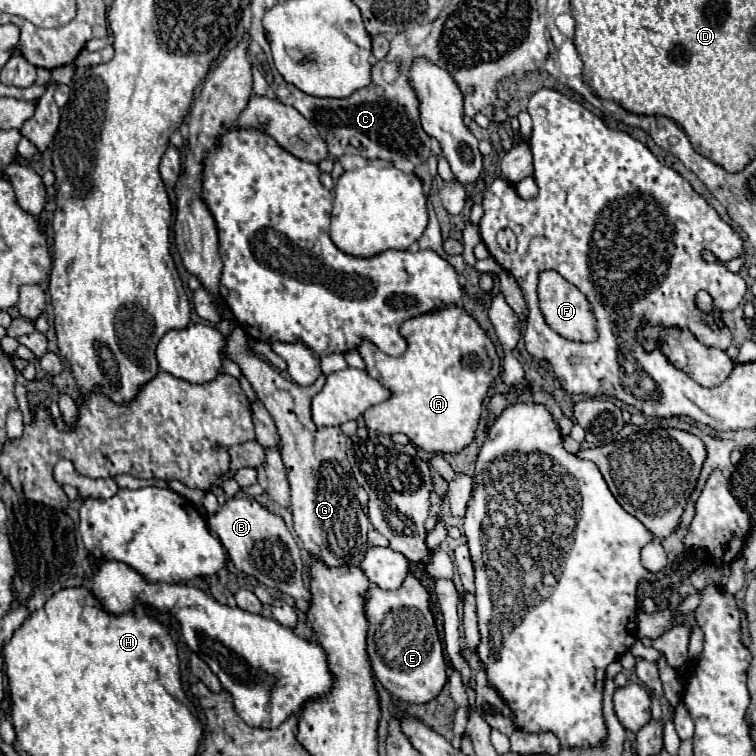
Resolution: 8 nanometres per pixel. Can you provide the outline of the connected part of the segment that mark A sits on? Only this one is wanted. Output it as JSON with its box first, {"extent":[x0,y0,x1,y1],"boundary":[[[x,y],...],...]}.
{"extent":[358,305,500,453],"boundary":[[[456,305],[404,321],[400,325],[400,335],[408,343],[404,355],[400,357],[388,357],[374,343],[366,339],[358,347],[358,353],[362,355],[366,363],[368,375],[380,381],[390,391],[388,401],[382,401],[364,411],[364,421],[368,429],[384,433],[384,435],[404,433],[410,437],[410,441],[416,447],[428,453],[462,451],[474,439],[474,431],[478,427],[480,413],[482,413],[482,403],[490,389],[490,383],[500,377],[500,357],[496,353],[494,343],[484,335],[478,321]]]}

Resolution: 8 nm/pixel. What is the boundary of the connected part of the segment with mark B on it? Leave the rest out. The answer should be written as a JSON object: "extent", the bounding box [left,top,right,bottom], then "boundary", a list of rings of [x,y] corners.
{"extent":[208,497,310,599],"boundary":[[[234,497],[226,501],[216,515],[208,517],[208,525],[212,533],[218,533],[222,545],[238,569],[254,575],[270,589],[280,589],[294,599],[310,599],[308,589],[304,589],[304,563],[300,549],[280,515],[266,509],[256,499]]]}

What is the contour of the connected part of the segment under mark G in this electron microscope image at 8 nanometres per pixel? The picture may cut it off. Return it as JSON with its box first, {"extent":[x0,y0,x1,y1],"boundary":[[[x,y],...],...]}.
{"extent":[226,327,368,569],"boundary":[[[236,327],[232,337],[228,337],[226,341],[226,355],[240,365],[244,377],[252,383],[258,399],[264,403],[278,427],[282,441],[282,459],[292,491],[290,503],[294,513],[294,529],[304,545],[304,551],[322,559],[324,565],[330,569],[344,565],[358,567],[366,555],[368,515],[356,499],[358,483],[346,457],[346,435],[340,427],[314,425],[308,409],[312,395],[322,389],[326,375],[318,377],[316,383],[312,383],[310,387],[300,387],[280,377],[280,373],[272,369],[266,361],[258,361],[260,357],[248,351],[246,333],[240,327]]]}

